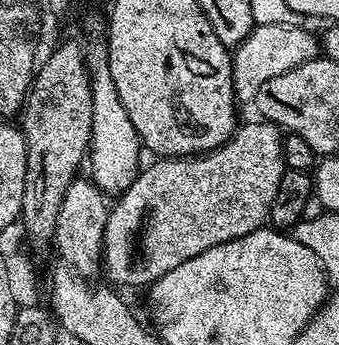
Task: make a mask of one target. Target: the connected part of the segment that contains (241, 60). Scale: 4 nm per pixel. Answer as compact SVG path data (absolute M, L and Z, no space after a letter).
M302 23L258 24L251 29L245 42L235 47L231 57L236 101L254 101L257 90L261 90L261 85L269 82L269 78L277 78L277 74L285 74L320 55L320 37L303 27Z

